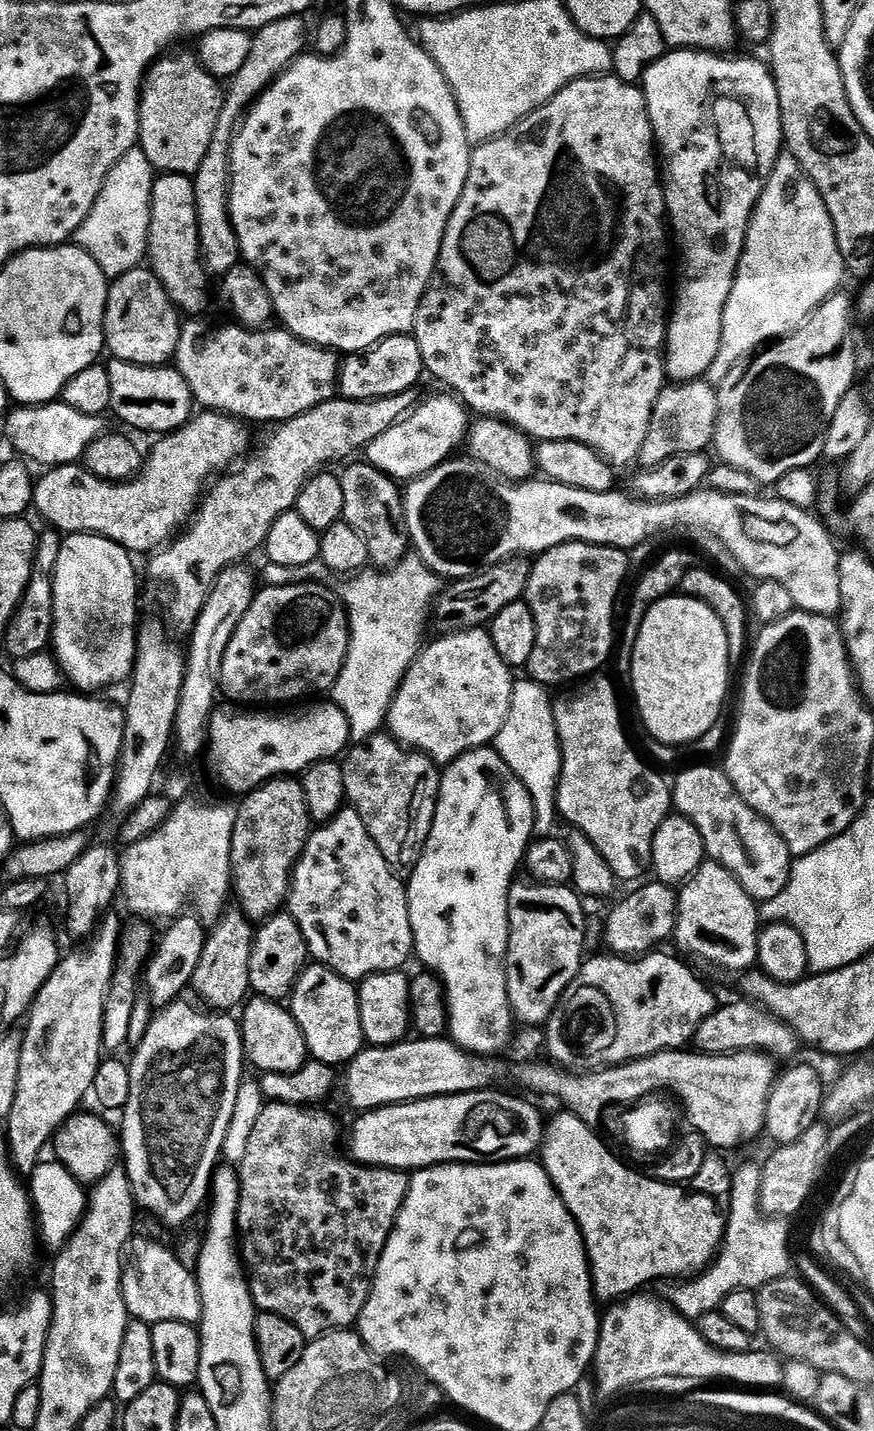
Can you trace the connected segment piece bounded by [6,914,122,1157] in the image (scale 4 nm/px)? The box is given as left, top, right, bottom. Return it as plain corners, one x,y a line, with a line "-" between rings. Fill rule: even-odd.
108,914
97,924
89,943
81,952
63,957
48,981
41,986
26,1016
28,1029
22,1032
20,1061
18,1062
18,1090
14,1090
14,1106
6,1118
8,1151
13,1157
20,1156
24,1148
44,1148
53,1143
57,1129
71,1117
84,1099
89,1099
94,1074
105,1051
103,1042
103,1016
108,987
118,964
118,949
122,935
120,920

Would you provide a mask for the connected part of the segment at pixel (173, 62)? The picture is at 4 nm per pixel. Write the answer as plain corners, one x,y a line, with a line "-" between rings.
188,52
172,55
161,55
144,77
144,87
140,89
138,146
157,173
195,177
202,158
206,158
206,150
210,150
225,93
221,81
200,64
199,55
191,56

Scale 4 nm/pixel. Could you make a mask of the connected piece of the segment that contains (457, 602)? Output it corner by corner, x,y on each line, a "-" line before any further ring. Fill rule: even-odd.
509,558
494,564
490,568
477,571
476,575
449,583
436,598
434,605
434,624
440,627
441,633
457,631
461,628
479,628
487,625
498,613
506,610
506,606
519,604
525,599
528,591
528,579
532,573
532,564
524,558

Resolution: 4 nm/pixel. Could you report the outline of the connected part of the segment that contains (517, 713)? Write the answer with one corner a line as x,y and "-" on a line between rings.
531,678
517,679
512,685
510,714
497,734
494,747
510,766
510,770
526,786
534,802
534,833
537,837
548,838
553,835
552,827
558,821
556,795
560,785
562,770
562,750
558,730
554,722
553,697
548,697
549,689

